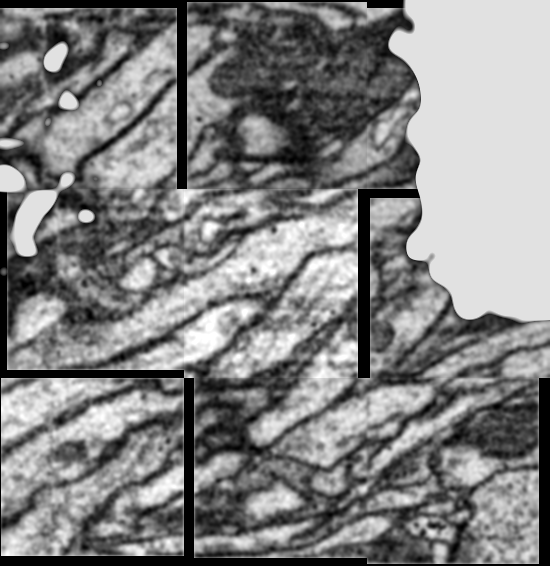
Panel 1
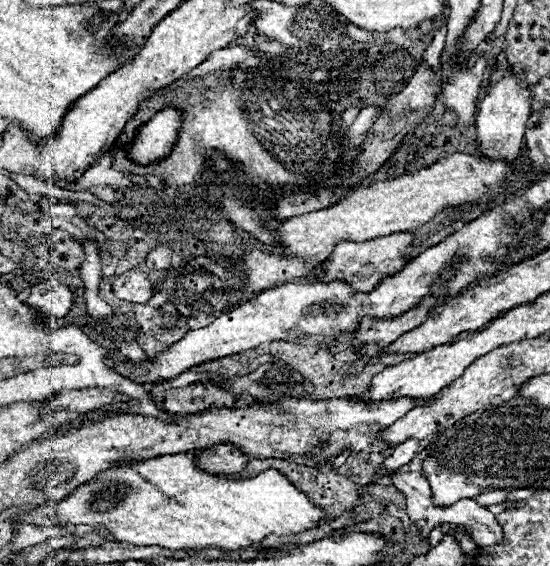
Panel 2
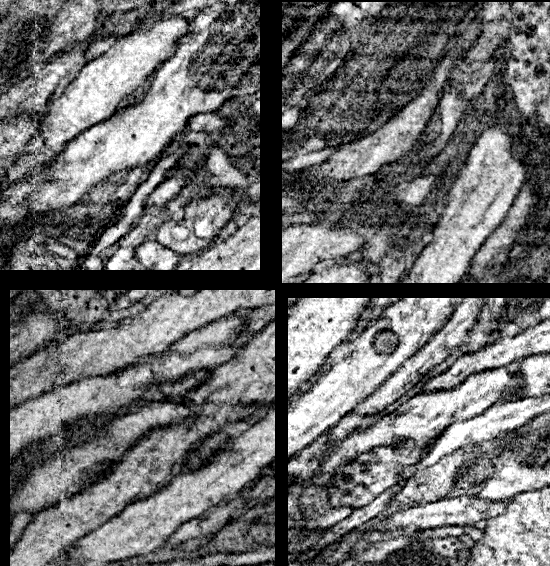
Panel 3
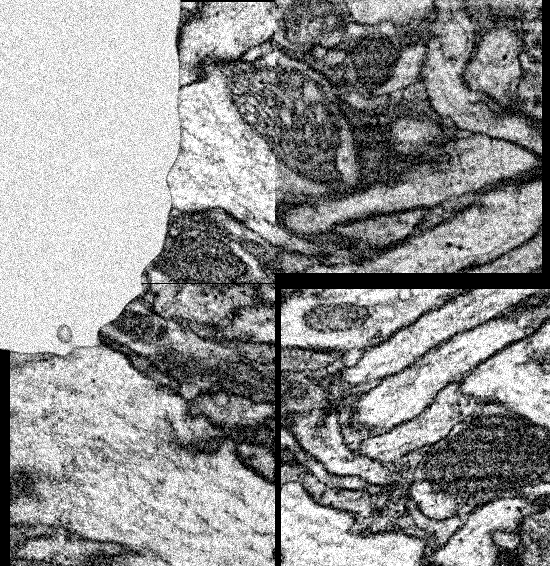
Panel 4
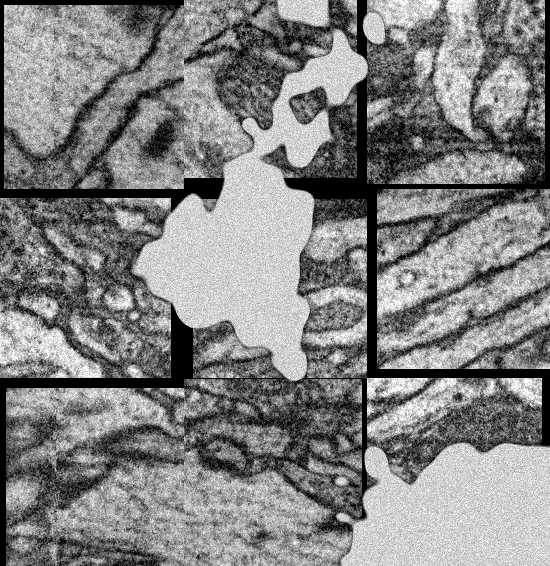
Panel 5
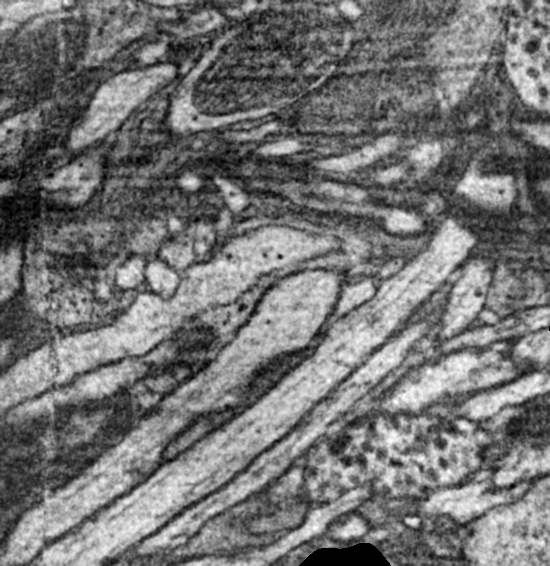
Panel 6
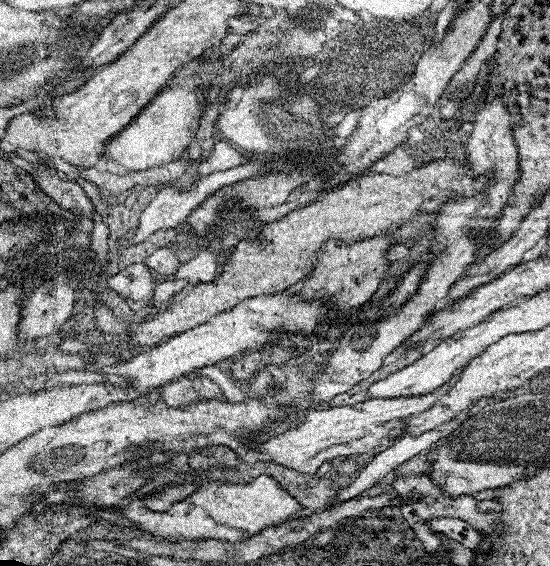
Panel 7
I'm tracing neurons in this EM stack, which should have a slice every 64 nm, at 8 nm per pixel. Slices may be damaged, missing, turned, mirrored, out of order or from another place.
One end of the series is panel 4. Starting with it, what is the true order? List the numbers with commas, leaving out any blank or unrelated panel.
4, 5, 2, 7, 1, 3, 6

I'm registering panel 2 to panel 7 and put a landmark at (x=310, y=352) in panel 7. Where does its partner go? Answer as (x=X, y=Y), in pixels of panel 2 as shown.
(x=320, y=339)

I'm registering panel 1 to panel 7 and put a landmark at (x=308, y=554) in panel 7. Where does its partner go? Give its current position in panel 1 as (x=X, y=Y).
(x=328, y=551)

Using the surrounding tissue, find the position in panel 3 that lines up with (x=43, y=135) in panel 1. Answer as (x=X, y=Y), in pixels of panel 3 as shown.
(x=34, y=114)

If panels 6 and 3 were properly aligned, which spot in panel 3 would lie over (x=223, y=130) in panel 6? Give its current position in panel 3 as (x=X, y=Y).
(x=217, y=115)

